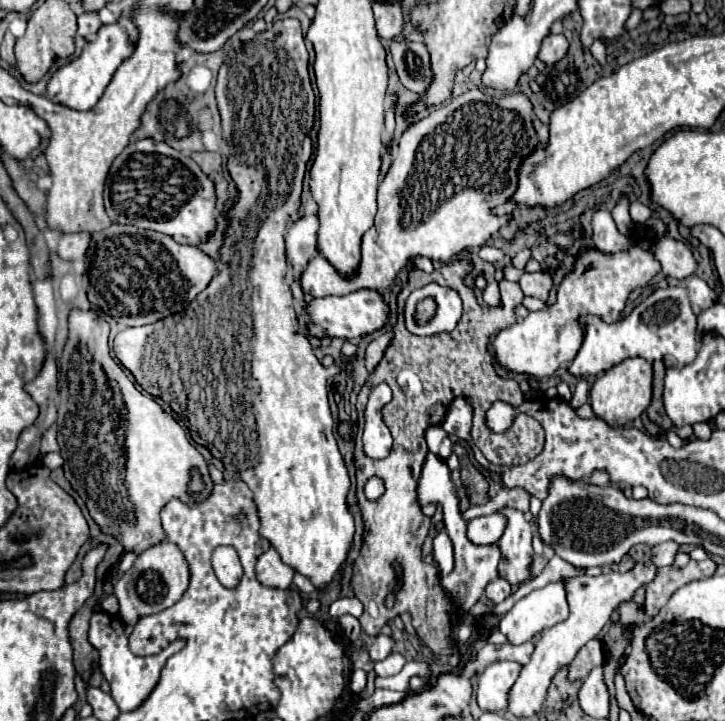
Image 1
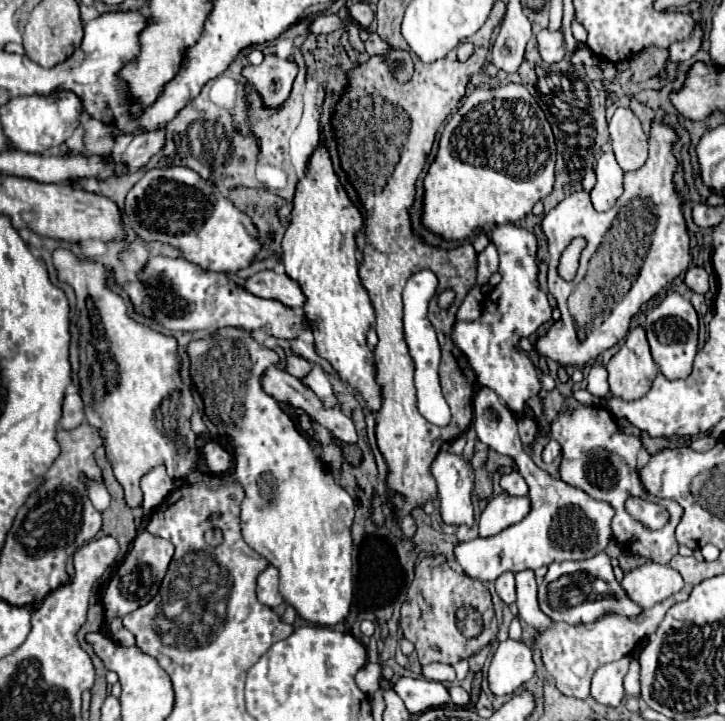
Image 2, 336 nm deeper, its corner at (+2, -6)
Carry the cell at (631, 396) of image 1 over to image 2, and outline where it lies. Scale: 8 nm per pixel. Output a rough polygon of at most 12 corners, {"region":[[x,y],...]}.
{"region":[[642,327],[608,361],[610,393],[646,395],[658,373]]}

